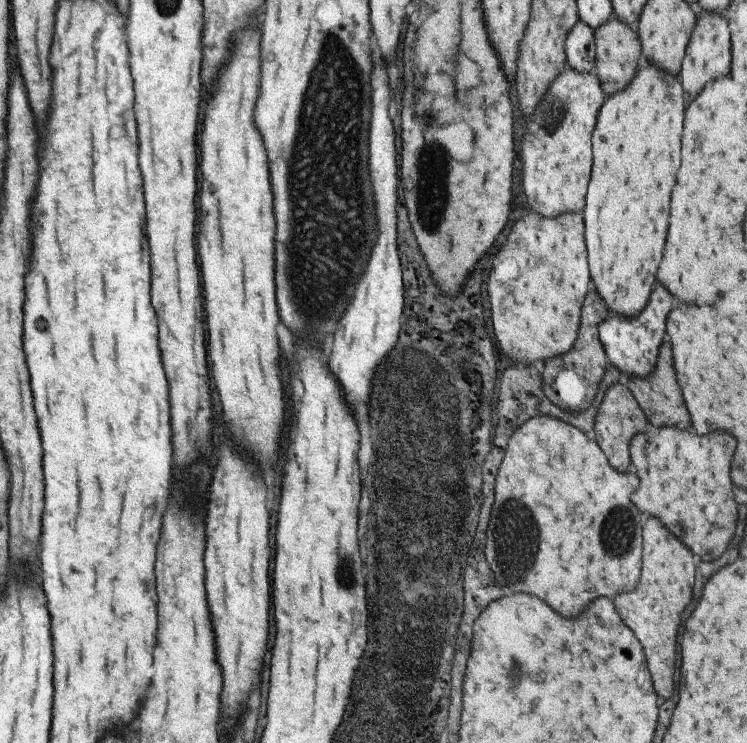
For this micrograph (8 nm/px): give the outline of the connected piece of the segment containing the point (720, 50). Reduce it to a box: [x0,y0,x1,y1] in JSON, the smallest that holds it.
[679,8,729,106]

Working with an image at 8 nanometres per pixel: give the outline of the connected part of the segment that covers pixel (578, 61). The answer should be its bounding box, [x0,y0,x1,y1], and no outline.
[563,20,594,73]

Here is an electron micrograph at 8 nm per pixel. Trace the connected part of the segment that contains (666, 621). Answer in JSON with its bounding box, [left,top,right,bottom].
[613,518,695,698]

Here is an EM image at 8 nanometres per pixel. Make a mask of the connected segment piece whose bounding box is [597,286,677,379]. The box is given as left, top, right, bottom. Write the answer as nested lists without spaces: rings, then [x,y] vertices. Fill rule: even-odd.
[[[655,286],[647,308],[639,316],[625,317],[617,314],[609,314],[597,327],[598,339],[603,347],[608,364],[620,373],[628,374],[629,377],[645,379],[655,368],[659,345],[662,343],[665,332],[665,318],[671,308],[677,306],[677,300],[669,296],[669,292],[661,286]]]

